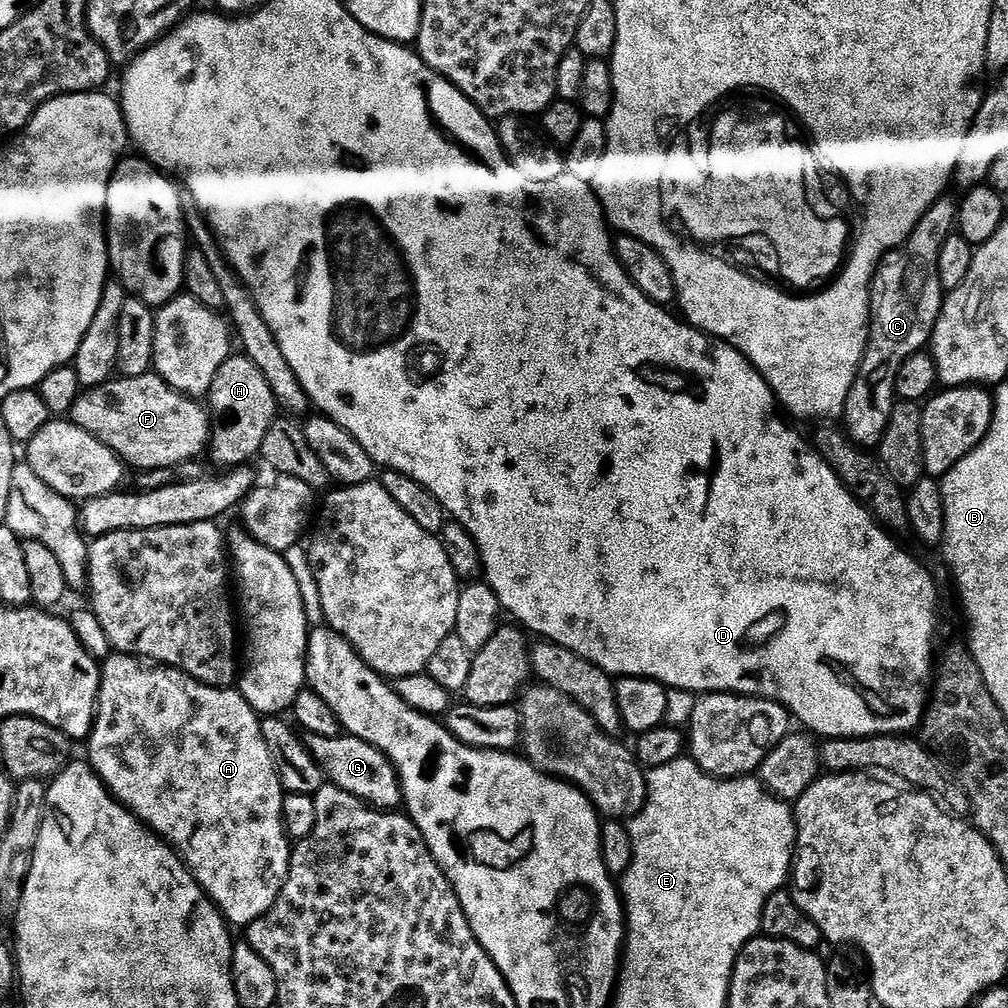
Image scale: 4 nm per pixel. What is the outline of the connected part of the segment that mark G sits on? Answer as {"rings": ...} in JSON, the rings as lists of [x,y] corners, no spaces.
{"rings":[[[307,734],[303,737],[303,744],[308,748],[313,762],[320,767],[327,783],[346,790],[346,794],[354,794],[354,798],[363,800],[373,808],[396,810],[401,807],[400,776],[386,754],[382,754],[382,750],[370,742],[347,734],[334,738],[318,738],[318,734]]]}

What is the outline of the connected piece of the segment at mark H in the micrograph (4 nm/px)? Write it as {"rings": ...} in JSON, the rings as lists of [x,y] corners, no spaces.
{"rings":[[[233,354],[214,374],[214,382],[206,397],[210,412],[218,421],[218,427],[212,433],[210,456],[224,470],[231,470],[247,465],[248,460],[256,460],[260,454],[262,438],[266,438],[266,430],[278,418],[278,405],[274,398],[274,390],[270,390],[270,382],[262,378],[262,370],[250,362],[243,354]]]}

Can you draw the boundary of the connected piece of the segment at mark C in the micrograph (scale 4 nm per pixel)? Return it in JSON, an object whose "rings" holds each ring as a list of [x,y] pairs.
{"rings":[[[941,198],[928,207],[926,214],[920,219],[918,226],[910,233],[907,240],[892,252],[886,253],[872,281],[872,319],[868,326],[868,345],[864,351],[854,386],[850,390],[850,398],[846,398],[842,417],[842,426],[848,433],[848,437],[865,450],[879,449],[880,439],[886,430],[886,422],[890,422],[892,408],[898,403],[896,395],[898,370],[902,362],[906,362],[906,358],[910,358],[916,352],[925,351],[944,305],[946,287],[944,288],[943,282],[940,281],[940,255],[944,252],[944,243],[947,242],[948,235],[951,232],[953,235],[957,227],[958,211],[957,201],[948,199]]]}

